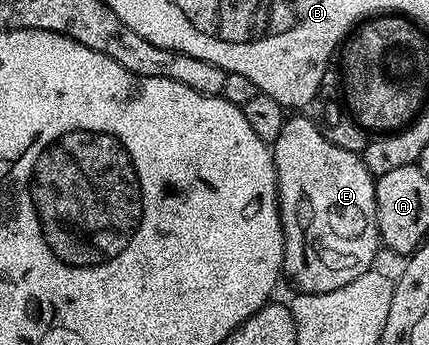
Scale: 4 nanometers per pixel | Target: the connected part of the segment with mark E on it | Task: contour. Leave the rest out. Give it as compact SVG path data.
M291 115L286 118L281 127L281 135L273 143L275 154L275 178L279 188L279 218L283 228L283 273L301 293L320 293L321 291L337 291L337 287L345 287L345 283L353 283L362 273L367 272L376 264L375 256L381 250L377 215L375 214L375 178L365 167L362 156L353 151L345 151L345 147L337 147L327 138L322 128L318 129L313 122L303 115Z

